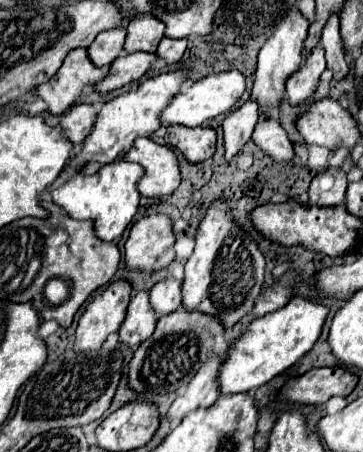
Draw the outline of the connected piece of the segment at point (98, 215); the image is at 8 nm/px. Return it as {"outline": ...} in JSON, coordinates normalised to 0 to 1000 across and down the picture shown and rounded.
{"outline":[[[314,356],[281,365],[264,387],[198,387],[171,414],[143,427],[143,445],[165,454],[198,485],[248,485],[259,493],[264,524],[275,524],[281,533],[325,533],[380,467],[386,427],[375,418],[375,400],[386,396],[386,387],[391,378],[375,361]]]}

